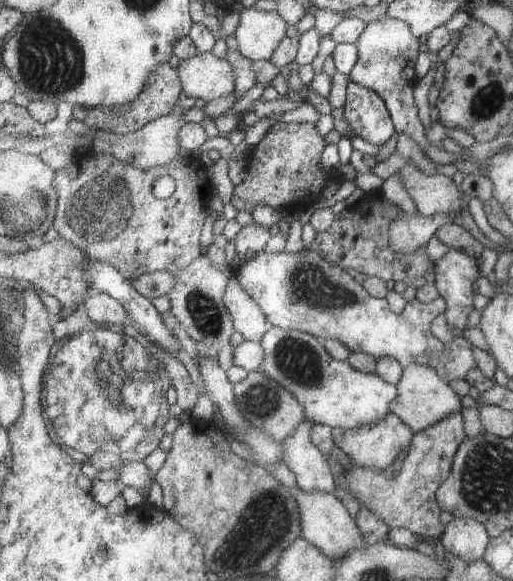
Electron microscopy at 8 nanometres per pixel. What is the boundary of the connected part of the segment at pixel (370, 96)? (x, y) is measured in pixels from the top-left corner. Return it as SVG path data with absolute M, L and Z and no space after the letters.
M352 79L348 87L344 117L356 134L369 144L381 147L394 137L394 133L398 133L384 99Z

